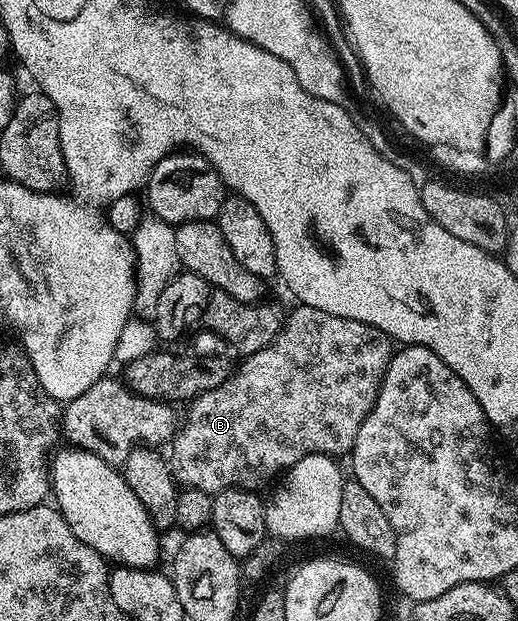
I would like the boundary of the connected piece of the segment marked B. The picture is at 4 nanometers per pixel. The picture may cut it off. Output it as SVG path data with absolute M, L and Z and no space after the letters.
M301 303L293 306L295 309L285 314L282 322L282 329L279 333L273 334L270 338L270 344L262 349L254 349L251 357L243 363L242 366L235 368L229 379L220 383L212 391L202 393L189 402L186 417L181 422L180 428L172 438L172 444L169 446L168 464L173 478L179 486L187 485L190 489L199 489L197 492L202 495L215 495L224 492L225 489L233 489L243 484L242 477L250 473L262 473L267 469L274 473L277 469L285 470L294 465L304 456L310 456L313 453L322 453L329 455L338 455L338 452L349 450L354 443L354 437L358 434L358 428L362 426L362 421L367 413L370 412L370 406L374 403L374 398L378 392L378 387L382 379L382 374L386 372L386 363L392 356L392 342L385 333L374 329L371 325L365 325L359 321L346 319L330 315L328 311L316 311L316 307L308 307Z

